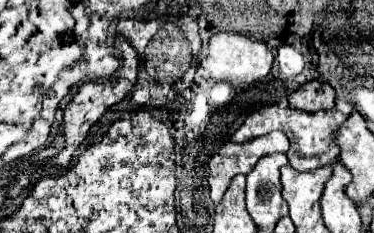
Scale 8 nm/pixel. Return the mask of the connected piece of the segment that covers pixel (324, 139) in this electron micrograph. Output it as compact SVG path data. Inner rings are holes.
M266 106L266 108L252 112L244 120L244 124L234 132L232 140L246 142L250 138L264 136L272 130L282 130L290 138L290 152L288 152L290 166L296 170L302 170L302 172L310 172L310 170L316 170L318 166L326 166L338 158L338 146L334 146L334 130L338 130L338 126L342 126L344 120L346 120L346 116L334 108L318 110L318 112L304 112L304 110L296 110L296 108Z

